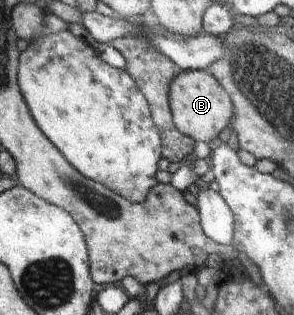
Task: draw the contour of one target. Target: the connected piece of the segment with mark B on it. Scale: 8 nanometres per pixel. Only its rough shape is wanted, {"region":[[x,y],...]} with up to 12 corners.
{"region":[[208,71],[170,83],[174,125],[209,143],[234,119],[230,97]]}

